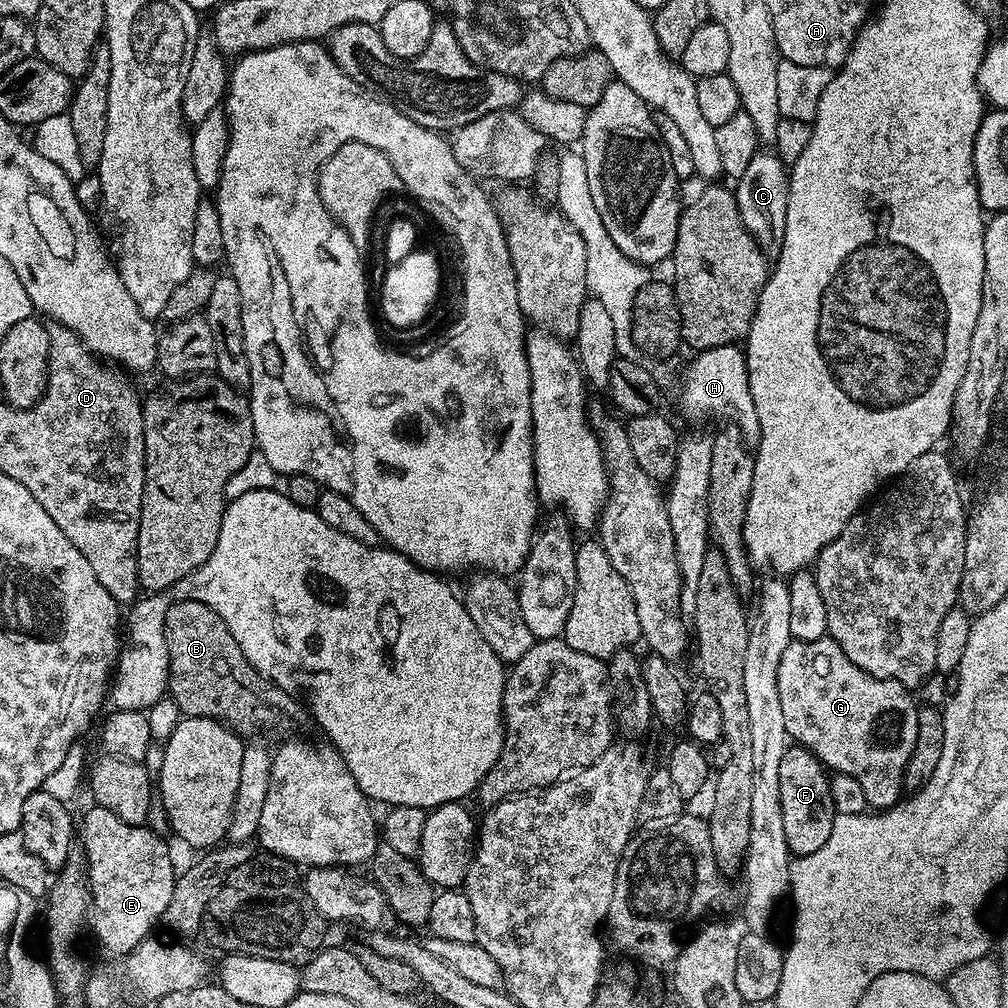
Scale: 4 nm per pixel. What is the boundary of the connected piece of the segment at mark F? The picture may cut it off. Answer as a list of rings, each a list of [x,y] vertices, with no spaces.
[[[788,746],[779,763],[778,779],[789,853],[805,856],[826,846],[826,838],[830,838],[830,830],[838,813],[832,801],[832,781],[820,759],[809,748]]]

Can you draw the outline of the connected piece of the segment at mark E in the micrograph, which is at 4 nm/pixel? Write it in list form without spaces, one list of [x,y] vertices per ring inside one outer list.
[[[92,806],[85,814],[84,821],[78,824],[78,844],[84,850],[88,863],[88,885],[92,888],[90,932],[100,939],[106,951],[113,952],[119,958],[126,957],[153,935],[152,927],[161,923],[163,912],[174,894],[178,869],[172,865],[167,846],[155,835],[159,836],[151,827],[122,822],[118,814],[110,814],[110,810],[99,806]]]

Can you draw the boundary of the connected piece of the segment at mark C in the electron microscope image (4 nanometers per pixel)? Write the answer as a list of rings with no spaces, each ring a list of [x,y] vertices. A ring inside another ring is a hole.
[[[757,151],[746,166],[746,174],[735,181],[734,195],[742,214],[744,229],[756,240],[756,245],[765,253],[775,254],[784,245],[786,230],[786,206],[788,205],[788,178],[790,172],[772,152]]]

